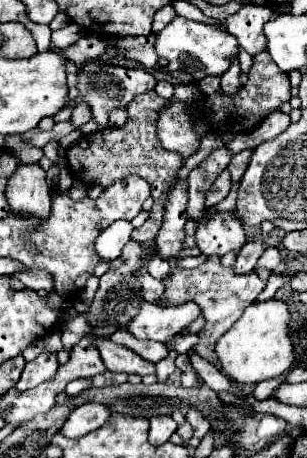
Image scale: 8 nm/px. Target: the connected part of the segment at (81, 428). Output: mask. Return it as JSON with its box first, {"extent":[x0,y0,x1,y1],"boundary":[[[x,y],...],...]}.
{"extent":[61,402,109,438],"boundary":[[[97,402],[91,404],[83,404],[77,410],[71,412],[69,420],[63,424],[61,432],[67,438],[81,438],[97,428],[101,428],[109,418],[109,410],[107,406],[101,406]]]}

